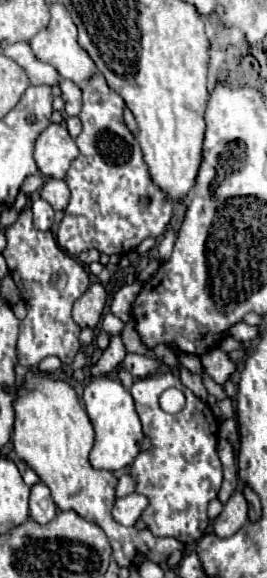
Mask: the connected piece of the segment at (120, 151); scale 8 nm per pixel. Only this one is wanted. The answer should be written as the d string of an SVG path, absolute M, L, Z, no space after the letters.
M94 73L82 87L82 133L76 137L80 155L72 161L64 181L72 191L70 205L56 233L58 245L76 257L82 251L98 249L106 255L126 255L146 237L164 235L172 217L172 203L154 189L136 137L124 123L124 101L106 85L102 73Z

